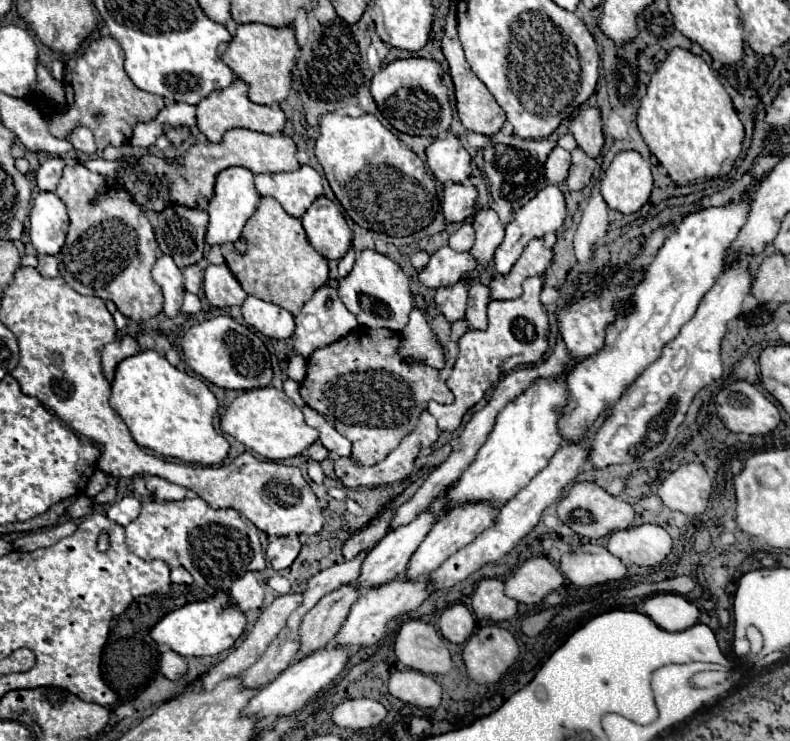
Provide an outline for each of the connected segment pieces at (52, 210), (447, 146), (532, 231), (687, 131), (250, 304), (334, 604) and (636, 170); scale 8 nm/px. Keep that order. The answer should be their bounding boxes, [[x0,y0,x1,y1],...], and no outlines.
[[30,193,68,255],[426,133,470,183],[494,185,566,275],[636,49,744,185],[242,295,296,339],[296,583,360,659],[600,151,650,213]]

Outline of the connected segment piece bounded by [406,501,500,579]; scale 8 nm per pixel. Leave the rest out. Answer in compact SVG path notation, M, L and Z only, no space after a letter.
M476 501L476 503L464 503L464 505L456 505L456 509L450 509L448 513L444 513L444 517L438 519L438 523L432 527L432 531L428 533L428 537L424 539L424 543L418 547L418 551L412 555L410 567L406 571L406 575L410 579L420 579L420 577L428 577L432 571L436 571L452 553L456 553L458 549L466 547L468 543L472 543L480 533L484 533L484 529L488 529L488 525L492 525L492 521L496 521L496 513L500 513L500 507L492 505L492 501Z

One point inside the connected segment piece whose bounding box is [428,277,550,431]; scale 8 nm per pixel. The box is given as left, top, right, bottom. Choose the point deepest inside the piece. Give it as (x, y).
(517, 334)

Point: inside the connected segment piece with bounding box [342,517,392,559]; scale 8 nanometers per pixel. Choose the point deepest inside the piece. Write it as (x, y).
(366, 539)

